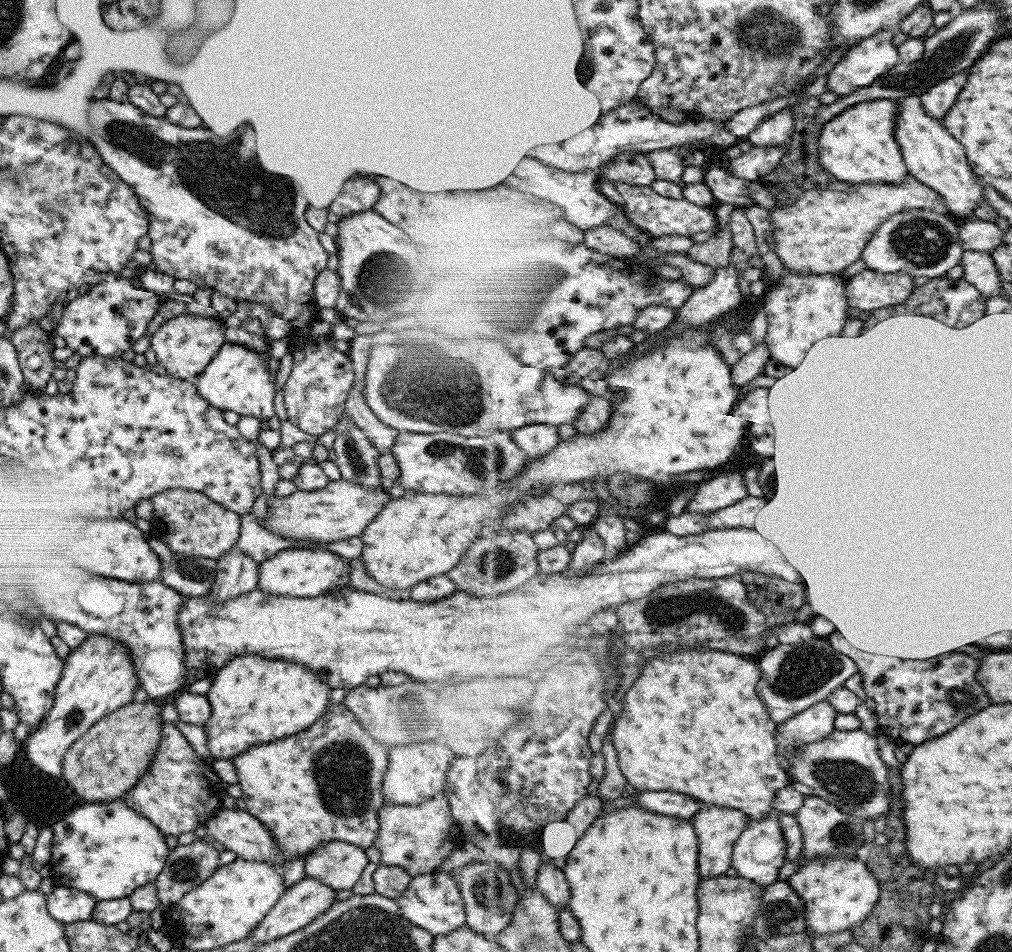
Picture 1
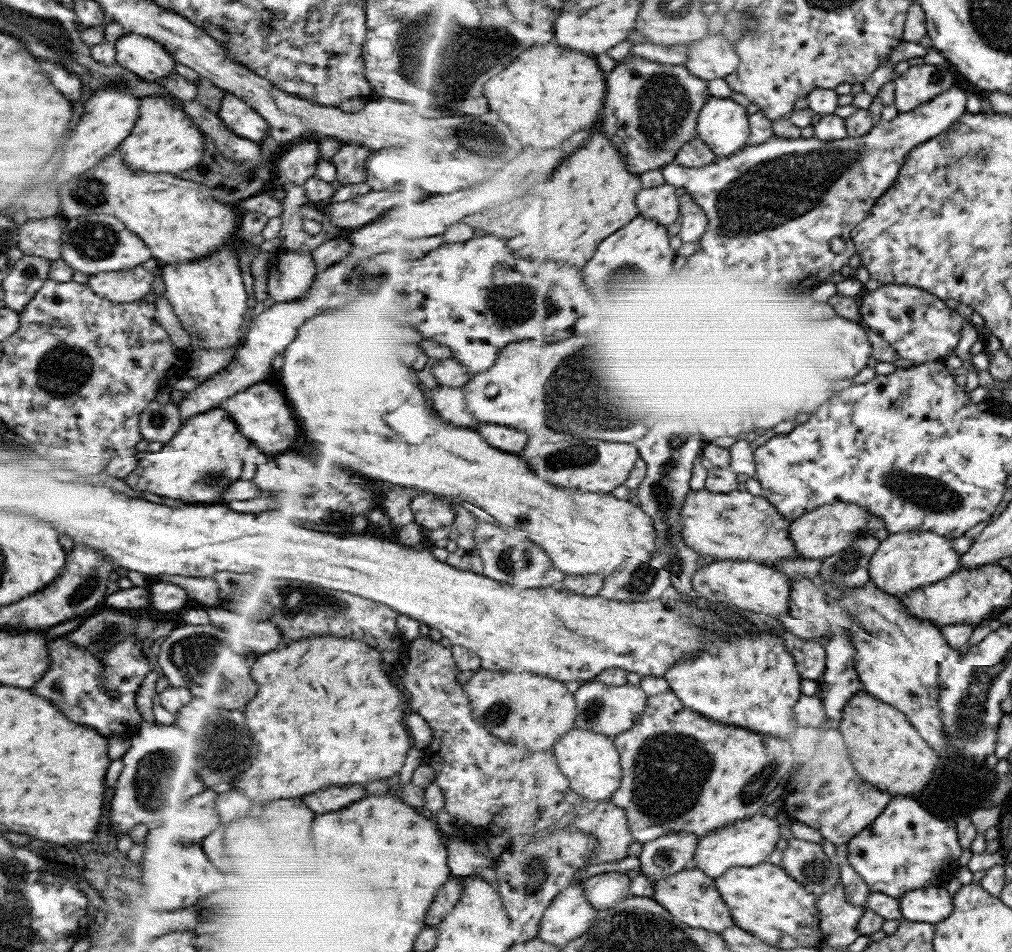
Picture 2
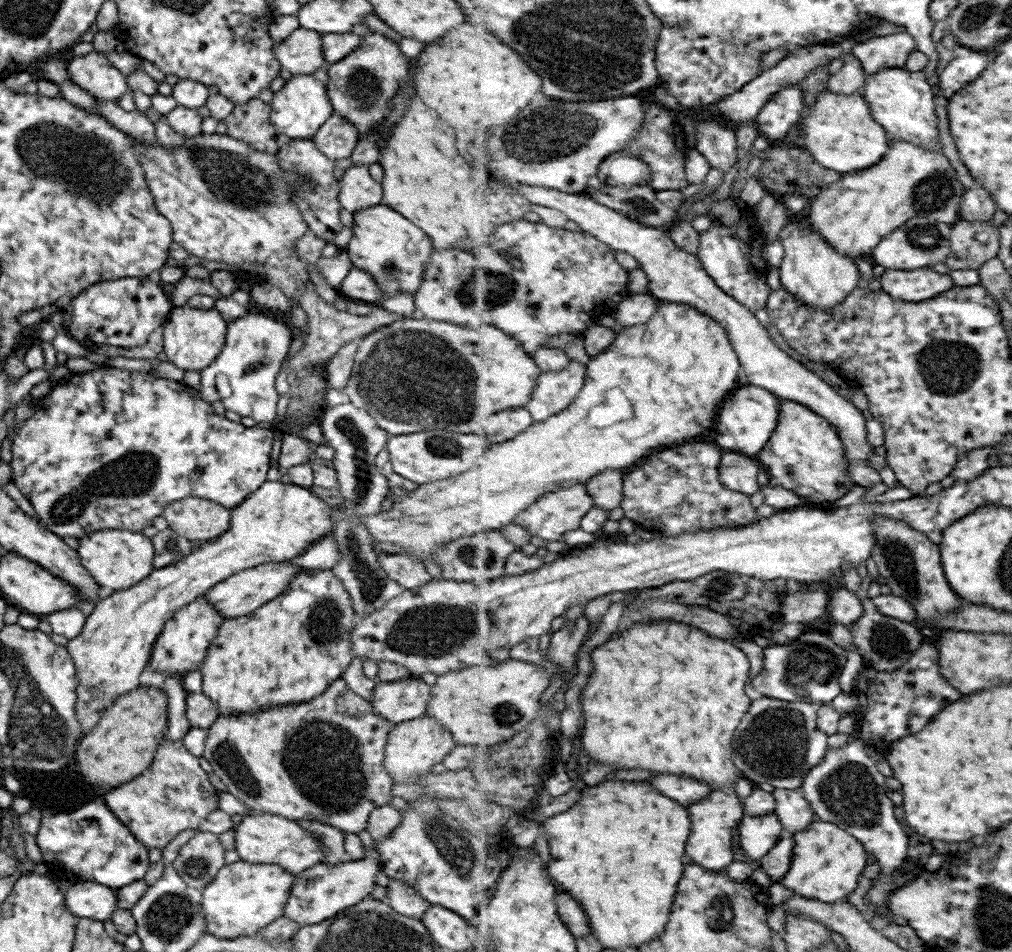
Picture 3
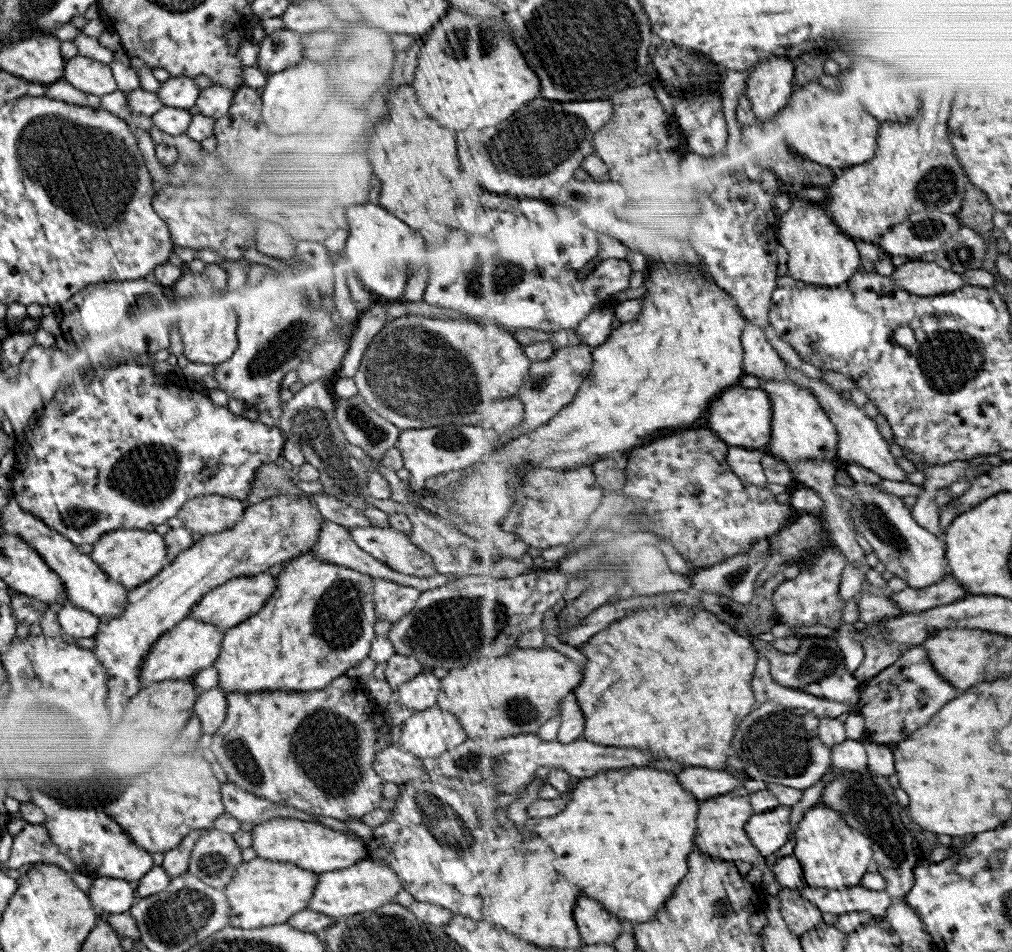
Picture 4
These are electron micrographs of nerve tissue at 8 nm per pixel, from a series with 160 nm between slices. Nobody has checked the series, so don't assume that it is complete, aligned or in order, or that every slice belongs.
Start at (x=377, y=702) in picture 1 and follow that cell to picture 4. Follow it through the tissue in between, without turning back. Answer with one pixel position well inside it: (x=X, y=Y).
(x=421, y=693)

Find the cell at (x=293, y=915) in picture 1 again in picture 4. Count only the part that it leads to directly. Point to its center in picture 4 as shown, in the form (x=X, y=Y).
(x=368, y=885)

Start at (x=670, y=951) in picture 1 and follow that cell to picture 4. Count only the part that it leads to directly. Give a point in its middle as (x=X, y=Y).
(x=626, y=839)

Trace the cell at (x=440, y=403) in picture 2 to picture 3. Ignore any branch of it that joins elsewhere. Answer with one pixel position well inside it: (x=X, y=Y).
(x=556, y=391)

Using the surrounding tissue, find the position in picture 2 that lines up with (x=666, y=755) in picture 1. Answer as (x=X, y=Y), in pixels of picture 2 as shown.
(x=343, y=755)

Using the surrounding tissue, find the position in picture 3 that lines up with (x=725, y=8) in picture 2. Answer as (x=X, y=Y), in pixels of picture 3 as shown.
(x=295, y=0)

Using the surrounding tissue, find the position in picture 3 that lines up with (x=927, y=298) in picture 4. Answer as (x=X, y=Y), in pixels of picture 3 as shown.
(x=920, y=300)

